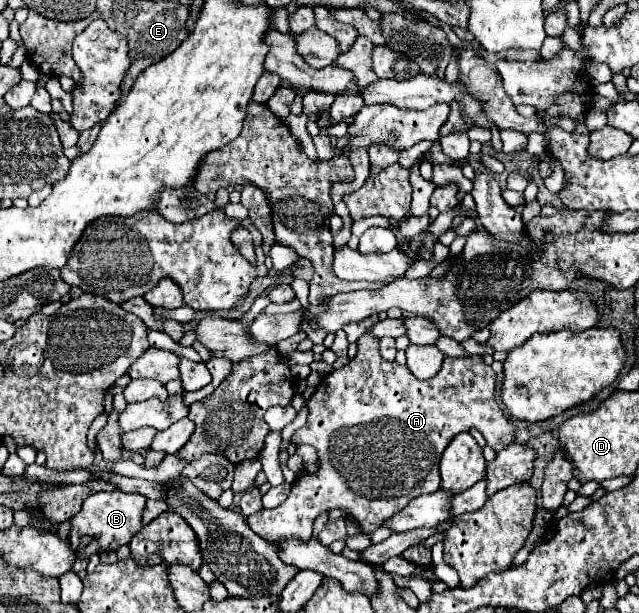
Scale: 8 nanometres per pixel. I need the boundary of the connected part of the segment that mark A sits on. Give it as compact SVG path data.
M363 335L357 341L357 355L339 371L331 371L317 385L313 397L307 401L309 417L307 423L293 433L295 445L311 445L319 455L319 469L315 473L303 473L295 479L289 497L275 509L257 511L247 517L249 527L271 543L283 543L291 537L309 541L313 533L313 523L319 515L341 509L347 517L355 519L365 535L383 527L397 511L401 511L417 495L433 493L439 489L439 459L449 441L471 427L479 429L487 439L489 447L503 451L513 441L515 427L509 425L501 407L495 401L495 373L483 361L483 357L447 357L443 359L441 371L427 379L419 381L413 377L409 367L389 363L381 359L377 339Z

